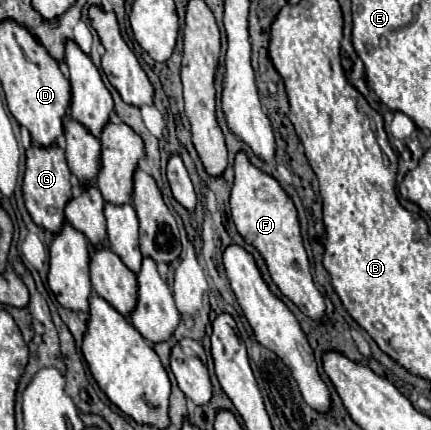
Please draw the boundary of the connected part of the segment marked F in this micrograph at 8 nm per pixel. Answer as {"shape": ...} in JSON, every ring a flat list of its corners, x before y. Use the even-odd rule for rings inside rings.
{"shape":[[244,150,236,152,234,158,234,186,230,192,230,208,236,230,244,236,248,244,258,248,280,292,290,298,306,316,320,320,326,306,310,274,310,262,302,242,296,206,286,190,280,186,280,182,256,168,248,160,248,154]]}

